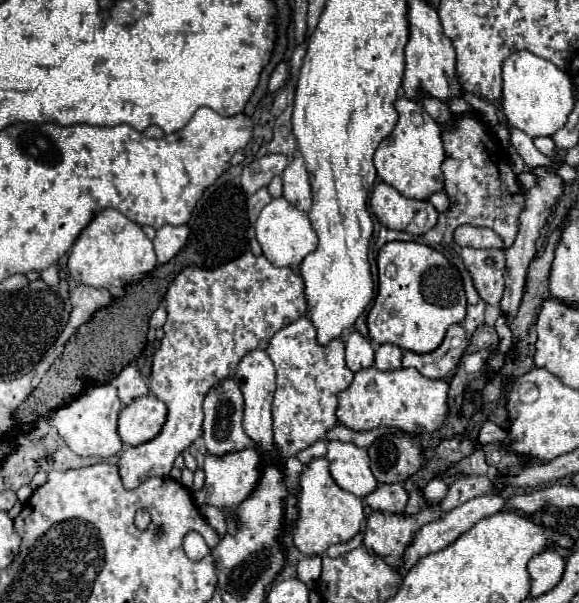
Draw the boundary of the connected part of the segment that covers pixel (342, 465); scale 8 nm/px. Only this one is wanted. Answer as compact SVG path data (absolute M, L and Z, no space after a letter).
M328 442L330 474L342 490L352 492L358 498L376 490L378 482L370 472L370 460L366 448L358 448L350 442Z

